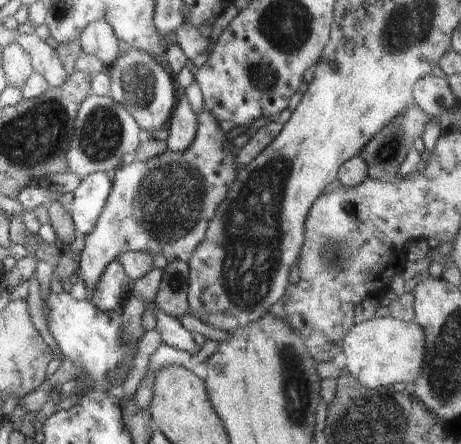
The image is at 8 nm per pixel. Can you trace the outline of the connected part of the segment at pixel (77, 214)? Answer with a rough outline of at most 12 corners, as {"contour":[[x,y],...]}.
{"contour":[[111,175],[81,179],[68,207],[77,234],[96,226]]}

